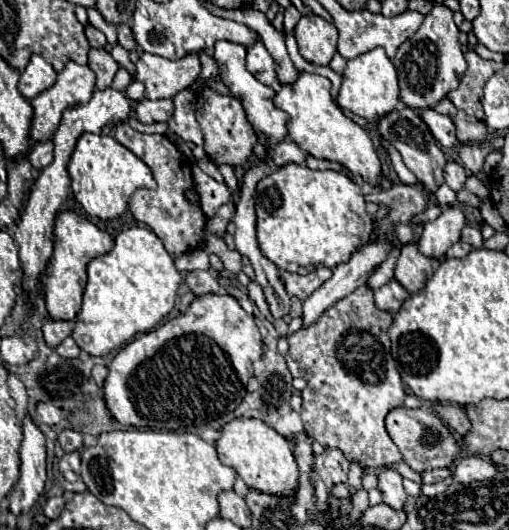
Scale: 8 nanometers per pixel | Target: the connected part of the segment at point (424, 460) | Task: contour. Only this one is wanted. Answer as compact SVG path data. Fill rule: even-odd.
M398 407L392 409L386 417L386 429L396 447L402 453L402 459L418 473L424 469L436 469L436 467L452 467L456 461L456 455L460 451L454 435L450 429L430 411L430 409L406 409Z

